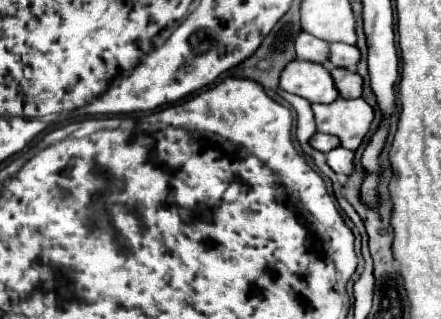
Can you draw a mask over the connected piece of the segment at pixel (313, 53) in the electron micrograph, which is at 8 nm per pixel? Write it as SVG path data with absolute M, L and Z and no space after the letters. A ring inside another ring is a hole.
M300 32L296 38L296 58L298 60L310 60L318 64L326 64L328 58L328 44L308 32Z

